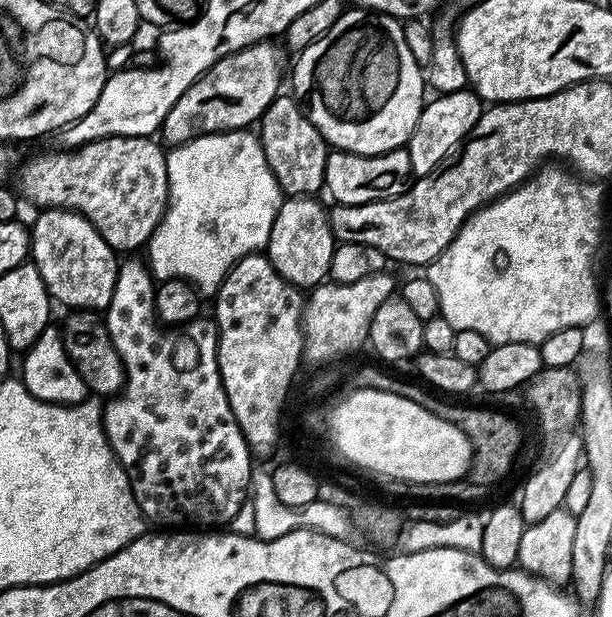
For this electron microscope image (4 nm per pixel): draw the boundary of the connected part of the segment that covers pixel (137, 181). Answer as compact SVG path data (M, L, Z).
M149 136L110 137L96 139L78 148L59 148L59 153L38 153L31 161L23 160L18 181L22 184L20 193L23 198L35 201L38 207L51 209L73 209L82 217L87 217L100 231L100 235L115 251L138 251L150 240L156 227L162 224L166 216L166 198L168 197L168 171L166 153L157 140L149 141Z

